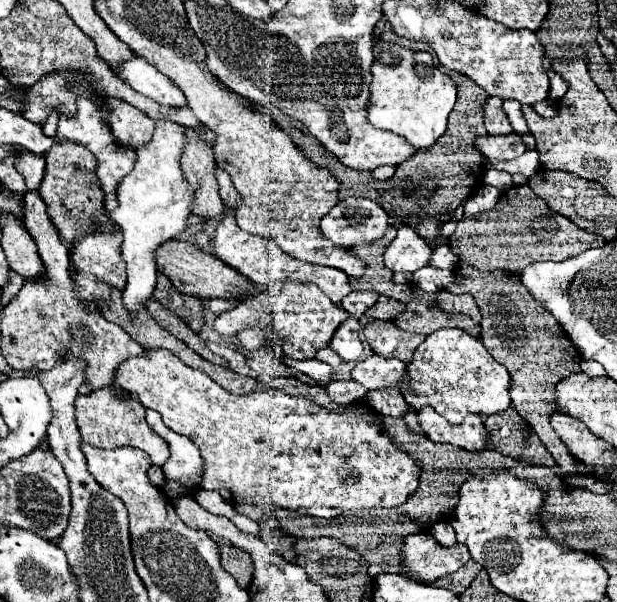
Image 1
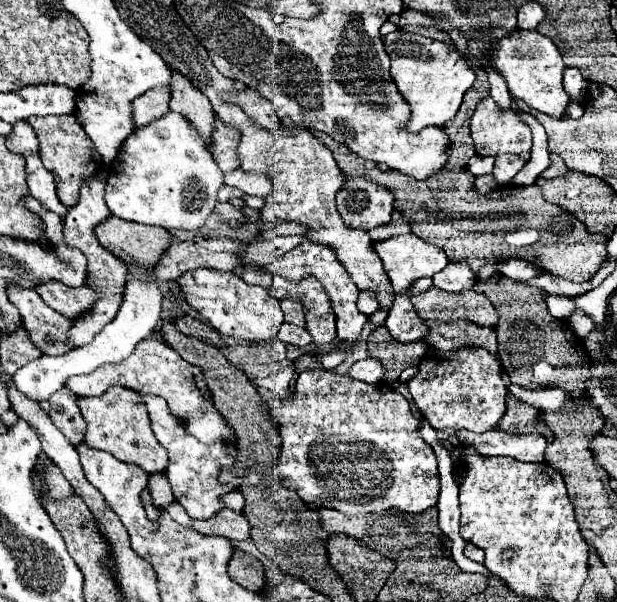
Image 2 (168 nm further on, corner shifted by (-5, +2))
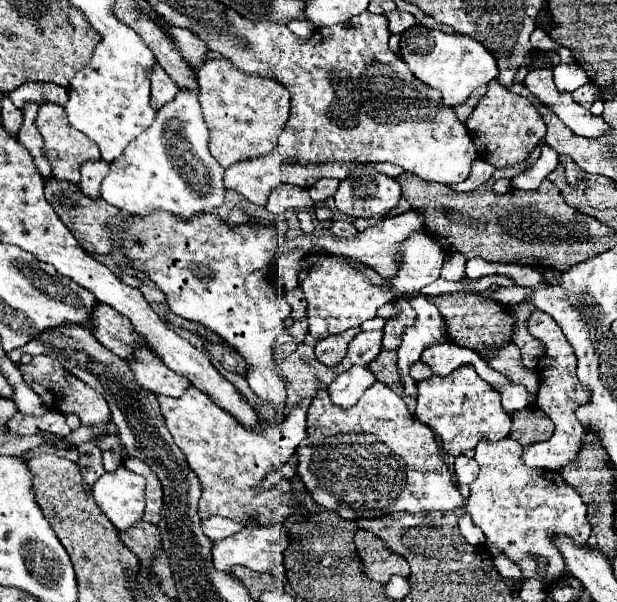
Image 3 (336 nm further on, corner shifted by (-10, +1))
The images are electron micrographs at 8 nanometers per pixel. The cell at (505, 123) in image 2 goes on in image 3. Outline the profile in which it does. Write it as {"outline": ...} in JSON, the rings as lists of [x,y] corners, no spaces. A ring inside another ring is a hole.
{"outline":[[[492,80],[488,84],[486,96],[482,96],[478,106],[472,110],[466,126],[480,156],[496,168],[504,168],[524,160],[542,142],[546,134],[546,124],[542,122],[538,110],[526,98],[500,86],[498,80]]]}

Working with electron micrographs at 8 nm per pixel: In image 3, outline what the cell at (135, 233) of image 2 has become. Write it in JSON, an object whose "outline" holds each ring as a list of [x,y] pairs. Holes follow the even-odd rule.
{"outline":[[[56,178],[46,180],[44,196],[50,202],[50,206],[56,210],[56,214],[62,218],[66,228],[74,234],[78,244],[82,244],[82,248],[86,252],[90,252],[90,254],[108,254],[108,252],[112,252],[112,248],[114,248],[114,234],[108,228],[108,220],[116,218],[118,214],[122,214],[118,208],[110,206],[106,200],[90,200],[88,196],[84,196],[80,192],[80,188],[76,184],[58,182]]]}

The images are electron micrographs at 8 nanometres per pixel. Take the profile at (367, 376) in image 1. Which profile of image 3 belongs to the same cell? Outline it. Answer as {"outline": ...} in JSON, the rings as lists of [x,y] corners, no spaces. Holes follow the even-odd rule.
{"outline":[[[354,366],[350,368],[348,372],[342,372],[330,386],[330,396],[332,396],[332,402],[342,406],[342,408],[348,408],[352,404],[358,402],[358,398],[362,396],[362,392],[366,388],[370,388],[372,384],[376,382],[376,378],[372,376],[370,368],[362,368],[362,366]]]}

